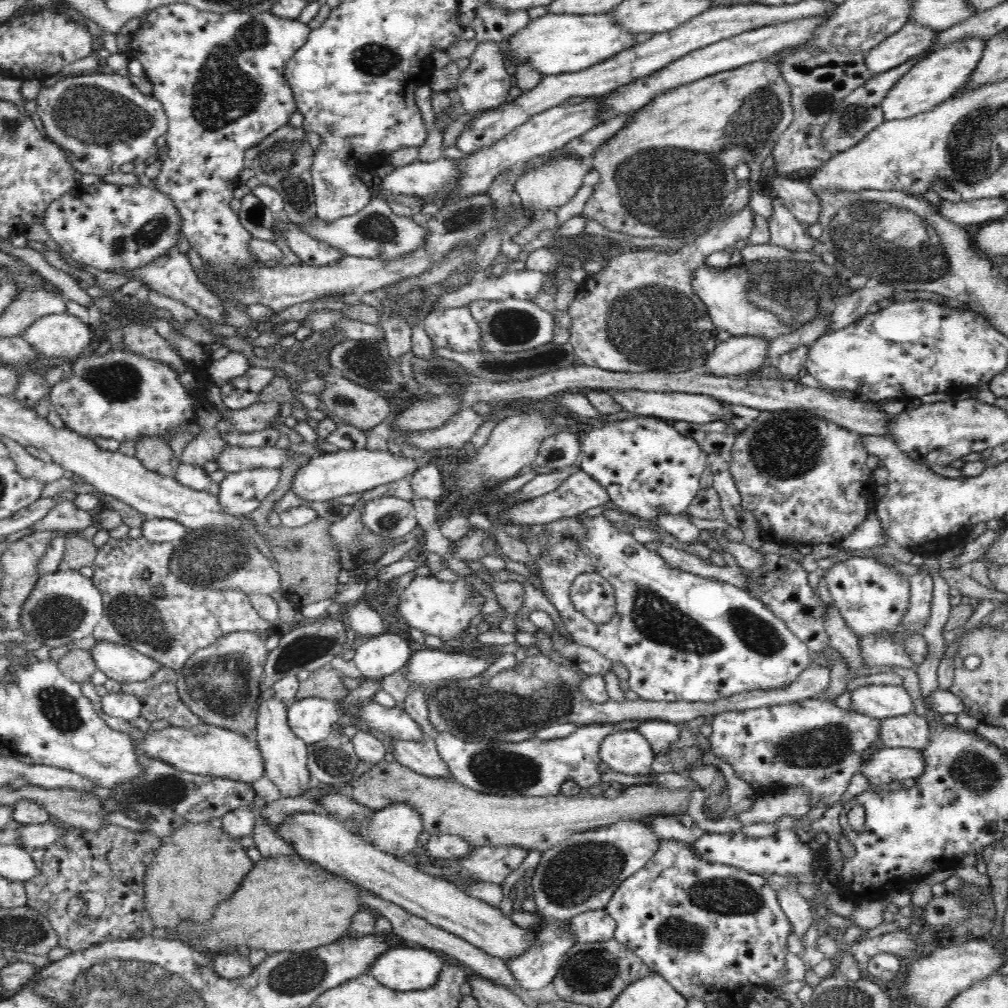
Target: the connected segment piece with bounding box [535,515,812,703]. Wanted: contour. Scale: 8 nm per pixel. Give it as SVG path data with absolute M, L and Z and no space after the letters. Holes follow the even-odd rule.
M604 515L566 517L545 524L543 534L549 544L542 556L535 558L539 568L539 577L542 581L542 594L554 604L560 613L563 626L570 633L573 642L580 646L588 646L597 650L602 656L613 663L621 662L629 670L630 678L627 680L630 685L629 690L635 692L640 700L655 702L688 702L688 703L710 703L721 699L728 699L732 696L755 692L785 688L792 685L798 676L810 667L812 657L807 644L802 642L780 617L776 617L772 610L768 608L758 597L752 596L748 591L740 590L737 586L727 582L722 582L713 578L702 578L701 576L680 570L680 568L670 567L658 551L649 550L646 546L635 539L633 533L624 533L614 527ZM582 573L598 573L603 576L614 587L617 600L615 617L606 624L596 624L588 620L581 612L578 612L572 604L570 589L576 576Z

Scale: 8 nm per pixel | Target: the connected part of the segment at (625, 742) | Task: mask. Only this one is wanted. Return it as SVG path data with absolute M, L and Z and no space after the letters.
M638 730L626 732L614 732L606 736L603 744L600 744L600 761L606 763L614 772L622 772L630 775L651 774L651 765L656 758L652 745L638 733Z

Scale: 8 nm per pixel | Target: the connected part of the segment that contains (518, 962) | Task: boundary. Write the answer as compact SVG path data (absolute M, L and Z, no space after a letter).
M569 920L563 922L546 922L542 923L536 932L536 944L528 952L524 952L523 956L516 957L514 960L508 960L505 964L514 975L519 984L528 990L540 990L550 982L560 971L560 960L566 956L565 954L575 945L577 939L574 934L567 931Z

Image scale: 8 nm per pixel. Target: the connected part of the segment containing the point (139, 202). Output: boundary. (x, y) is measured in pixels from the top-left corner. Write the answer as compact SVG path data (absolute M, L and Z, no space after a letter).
M98 181L92 185L76 184L74 188L52 202L45 212L44 224L50 238L56 241L73 259L82 265L90 265L100 271L138 270L156 262L156 258L170 254L170 248L178 248L178 235L182 233L182 220L174 201L156 188L136 184L108 184Z

